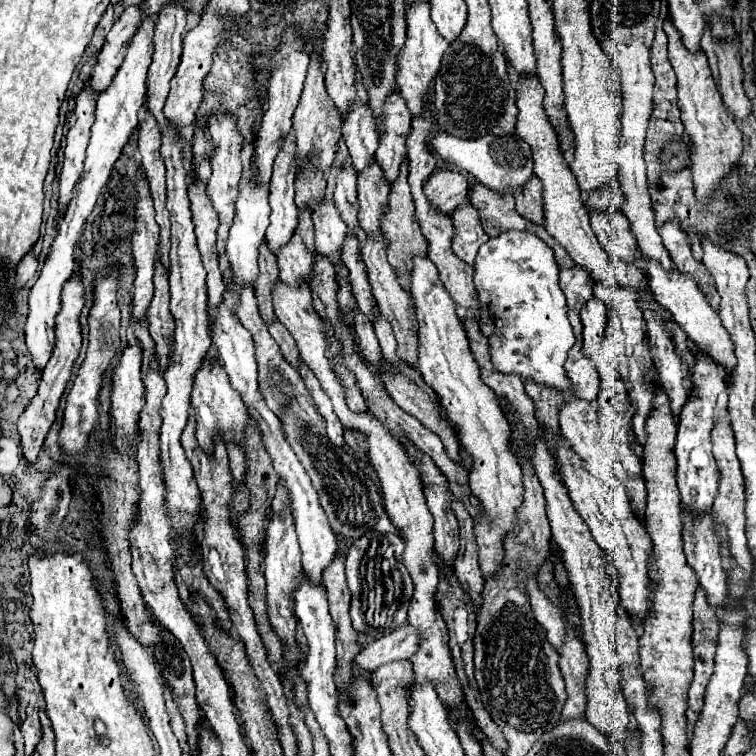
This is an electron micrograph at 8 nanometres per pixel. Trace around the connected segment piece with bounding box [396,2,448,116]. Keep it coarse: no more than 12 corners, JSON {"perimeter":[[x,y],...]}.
{"perimeter":[[428,2],[408,8],[398,56],[400,94],[412,116],[426,108],[448,42]]}

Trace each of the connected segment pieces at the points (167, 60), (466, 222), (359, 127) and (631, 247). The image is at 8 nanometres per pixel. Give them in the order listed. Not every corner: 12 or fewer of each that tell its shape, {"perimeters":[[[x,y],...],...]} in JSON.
{"perimeters":[[[166,4],[154,32],[146,106],[166,130],[170,80],[186,32],[186,12]],[[460,206],[452,212],[456,256],[474,264],[488,242],[478,210]],[[356,74],[358,96],[342,124],[352,166],[362,172],[376,162],[378,132]],[[590,212],[592,230],[610,258],[632,264],[630,220]]]}

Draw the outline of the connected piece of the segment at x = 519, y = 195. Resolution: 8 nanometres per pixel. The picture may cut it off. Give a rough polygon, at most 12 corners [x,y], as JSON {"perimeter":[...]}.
{"perimeter":[[542,182],[514,192],[522,218],[544,226]]}

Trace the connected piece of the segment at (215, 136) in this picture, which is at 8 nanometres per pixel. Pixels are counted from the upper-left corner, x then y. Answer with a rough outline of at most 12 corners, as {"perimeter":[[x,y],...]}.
{"perimeter":[[234,116],[210,120],[208,196],[220,214],[218,252],[234,224],[242,136]]}

